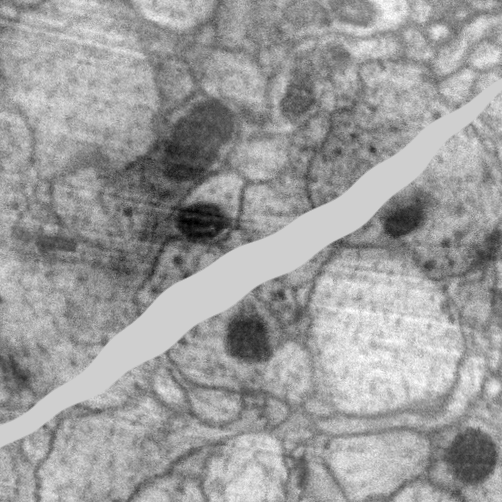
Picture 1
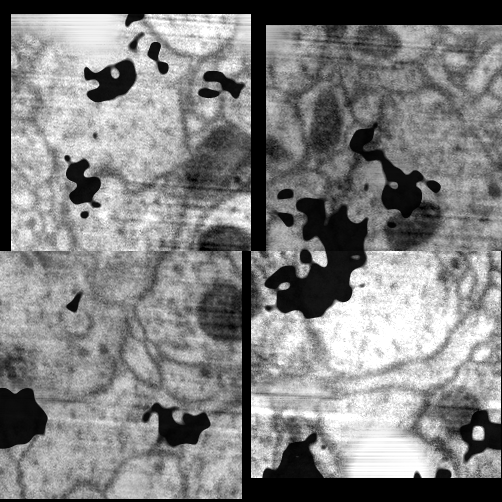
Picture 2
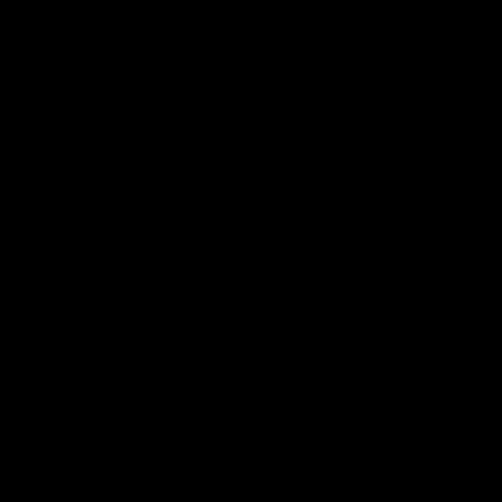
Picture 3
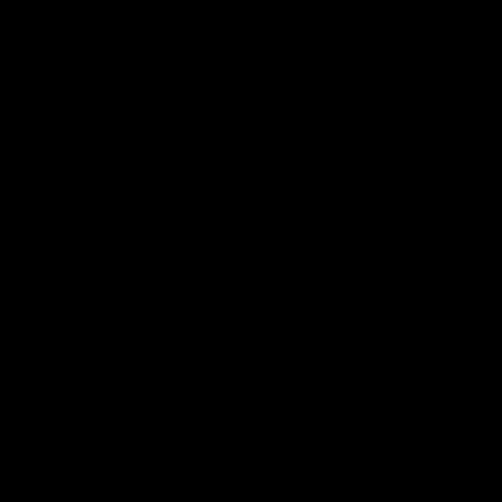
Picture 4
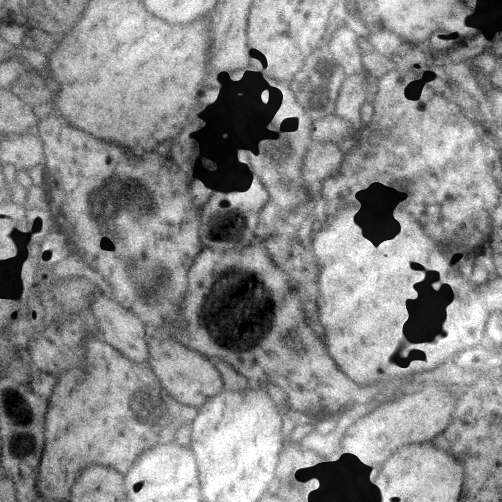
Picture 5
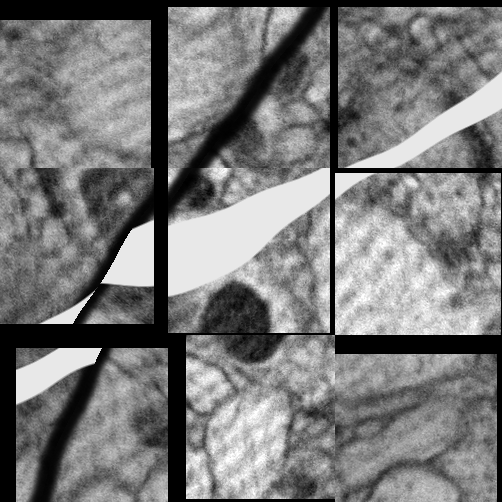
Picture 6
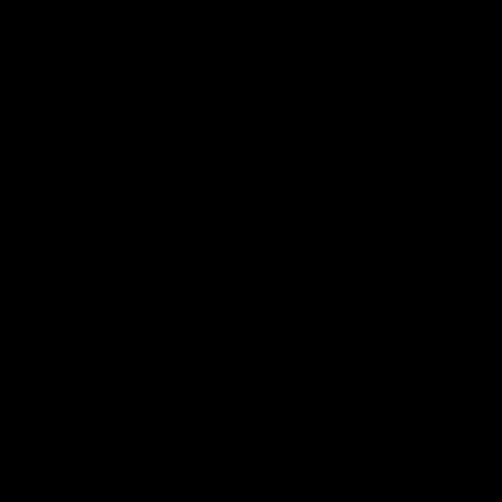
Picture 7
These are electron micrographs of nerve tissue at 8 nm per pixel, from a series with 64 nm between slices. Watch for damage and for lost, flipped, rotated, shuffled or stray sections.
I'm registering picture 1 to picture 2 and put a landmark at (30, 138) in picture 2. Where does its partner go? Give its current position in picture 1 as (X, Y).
(11, 113)

